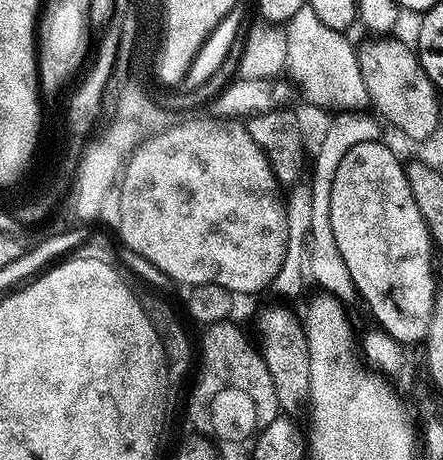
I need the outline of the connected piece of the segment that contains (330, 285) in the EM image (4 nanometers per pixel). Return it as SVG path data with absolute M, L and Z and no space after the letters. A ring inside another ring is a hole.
M342 110L333 115L333 124L323 141L323 145L318 147L315 157L315 165L311 167L314 171L313 179L309 184L312 193L311 203L311 225L309 226L309 248L307 251L307 269L310 278L315 279L326 294L335 296L346 305L351 305L358 298L357 290L351 279L351 273L347 270L347 265L343 262L343 257L339 254L339 247L335 242L335 233L331 226L331 188L336 169L343 161L344 154L355 145L365 141L379 141L382 138L380 120L368 112L358 110Z

